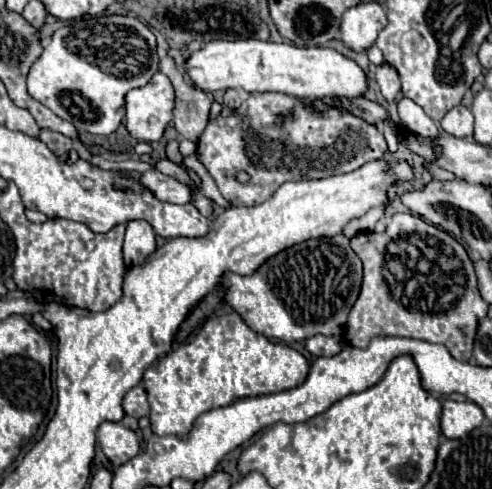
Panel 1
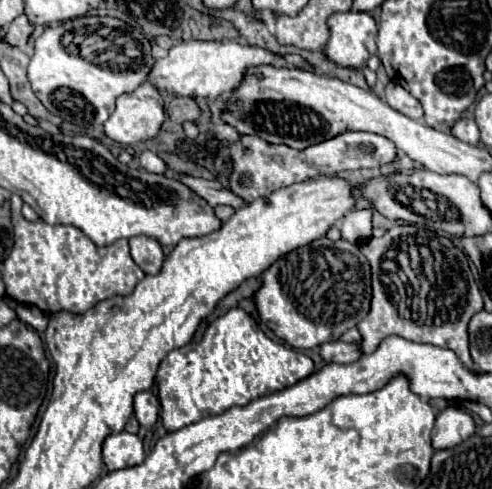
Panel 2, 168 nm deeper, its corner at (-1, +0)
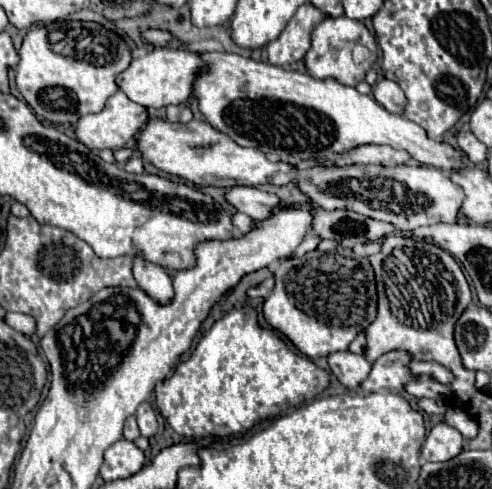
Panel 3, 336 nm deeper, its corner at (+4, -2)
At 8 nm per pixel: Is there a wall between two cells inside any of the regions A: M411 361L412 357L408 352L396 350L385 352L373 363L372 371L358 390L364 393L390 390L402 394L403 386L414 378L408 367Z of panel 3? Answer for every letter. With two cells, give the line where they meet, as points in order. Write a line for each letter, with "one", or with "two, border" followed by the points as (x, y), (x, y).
A: one

